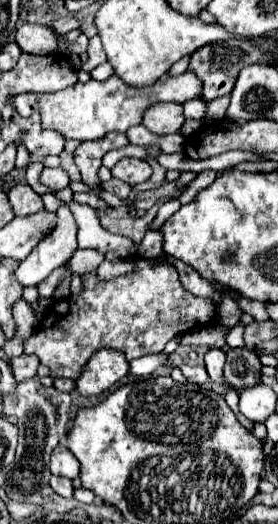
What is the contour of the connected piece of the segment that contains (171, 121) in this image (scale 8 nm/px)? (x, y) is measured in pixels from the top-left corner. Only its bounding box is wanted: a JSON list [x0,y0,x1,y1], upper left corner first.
[143,102,183,136]

